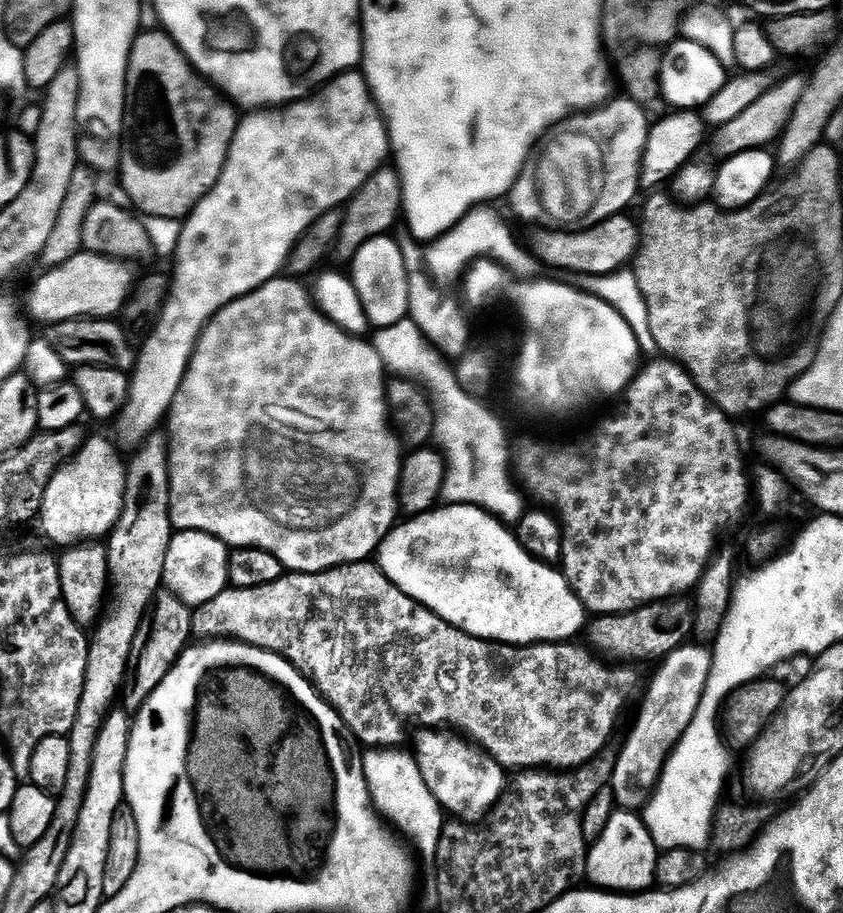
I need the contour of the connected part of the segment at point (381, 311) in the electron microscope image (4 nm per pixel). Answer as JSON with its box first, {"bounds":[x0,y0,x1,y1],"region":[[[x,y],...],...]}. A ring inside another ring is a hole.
{"bounds":[350,235,409,329],"region":[[[391,235],[372,238],[350,262],[350,279],[358,290],[368,323],[375,329],[388,328],[409,315],[409,286],[406,264],[399,241]]]}

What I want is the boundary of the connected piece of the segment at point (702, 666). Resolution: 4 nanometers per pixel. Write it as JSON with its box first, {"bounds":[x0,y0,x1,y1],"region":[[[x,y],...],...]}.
{"bounds":[610,642,712,810],"region":[[[688,642],[659,661],[660,669],[648,684],[648,693],[640,704],[640,713],[632,724],[632,733],[612,765],[610,787],[617,805],[624,810],[640,810],[647,804],[664,769],[668,755],[676,748],[686,726],[694,718],[708,681],[712,654],[707,647]]]}

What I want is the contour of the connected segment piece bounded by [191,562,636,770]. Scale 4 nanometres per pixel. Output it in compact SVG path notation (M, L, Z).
M372 562L339 564L336 568L328 568L324 572L288 572L274 582L266 582L266 586L254 586L253 588L229 586L222 594L218 594L213 600L193 611L191 635L200 642L221 640L249 644L286 658L310 681L313 688L323 696L324 701L342 717L345 729L359 743L361 740L362 743L368 744L364 746L379 746L381 749L388 750L399 745L396 743L404 736L404 720L410 719L411 716L417 716L424 723L421 725L424 726L444 726L447 725L444 723L449 720L458 727L455 729L461 730L471 737L505 770L511 770L511 768L540 770L545 766L554 770L574 770L594 760L605 749L603 747L607 744L608 738L616 726L616 719L619 718L620 710L628 698L628 691L631 690L632 683L636 680L635 674L628 669L631 667L609 666L595 655L590 656L587 647L584 647L585 649L575 648L575 643L572 642L517 646L515 644L498 644L495 640L480 640L477 636L466 634L462 630L450 626L442 618L438 618L438 614L434 614L426 606L416 604L414 598L410 598L402 590L398 590L398 586L394 586L394 582L390 582L390 578L386 578L384 571Z

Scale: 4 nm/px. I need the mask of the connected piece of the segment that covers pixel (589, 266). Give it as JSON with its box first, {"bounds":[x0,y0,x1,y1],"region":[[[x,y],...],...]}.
{"bounds":[526,214,640,276],"region":[[[627,214],[611,216],[593,228],[583,230],[557,230],[552,226],[540,226],[535,229],[536,233],[526,241],[530,252],[540,260],[540,263],[549,269],[557,268],[560,272],[576,272],[580,276],[609,276],[611,272],[619,272],[625,267],[624,264],[633,259],[636,249],[640,247],[640,229],[637,221],[632,220]]]}

